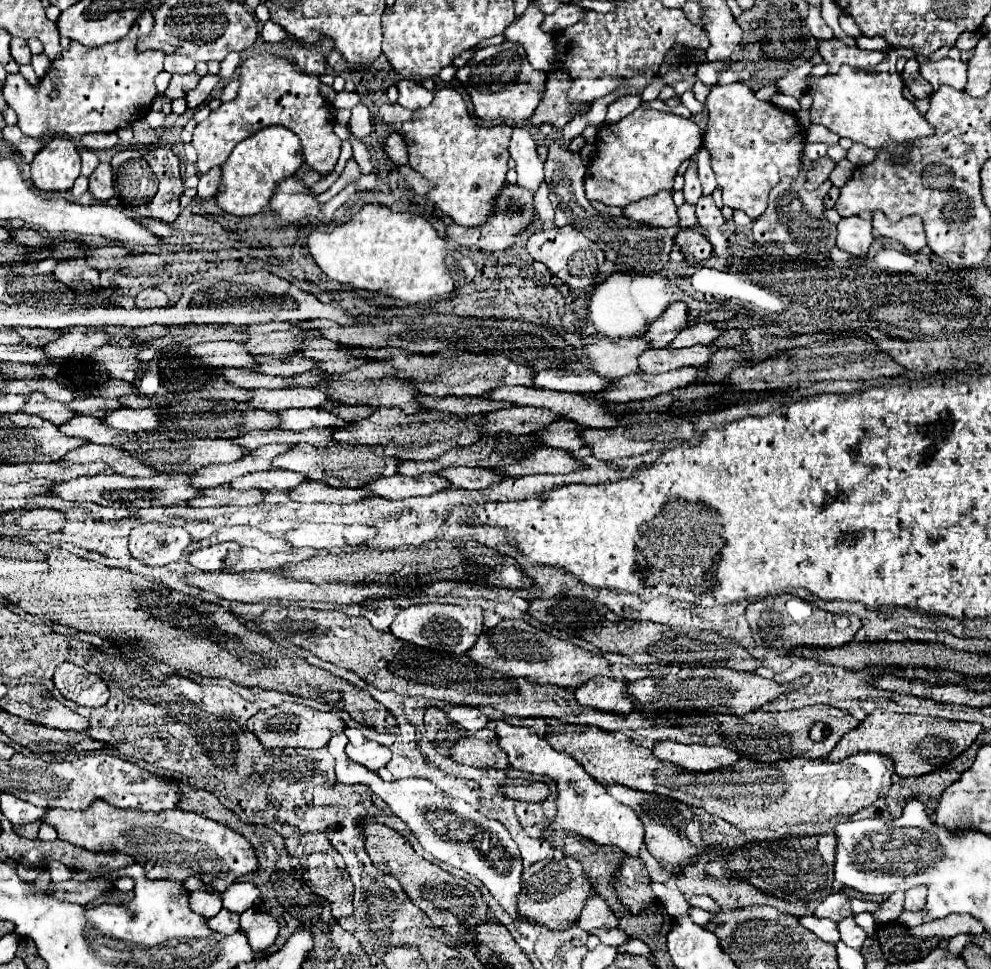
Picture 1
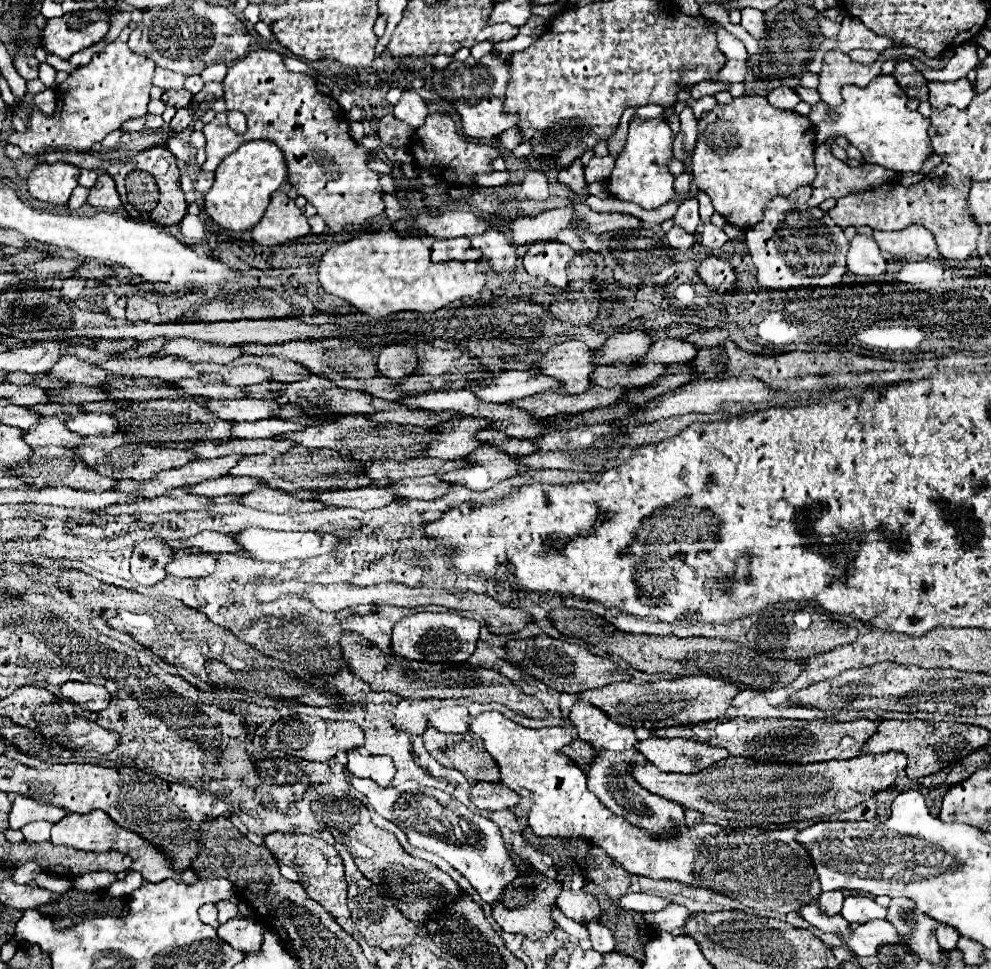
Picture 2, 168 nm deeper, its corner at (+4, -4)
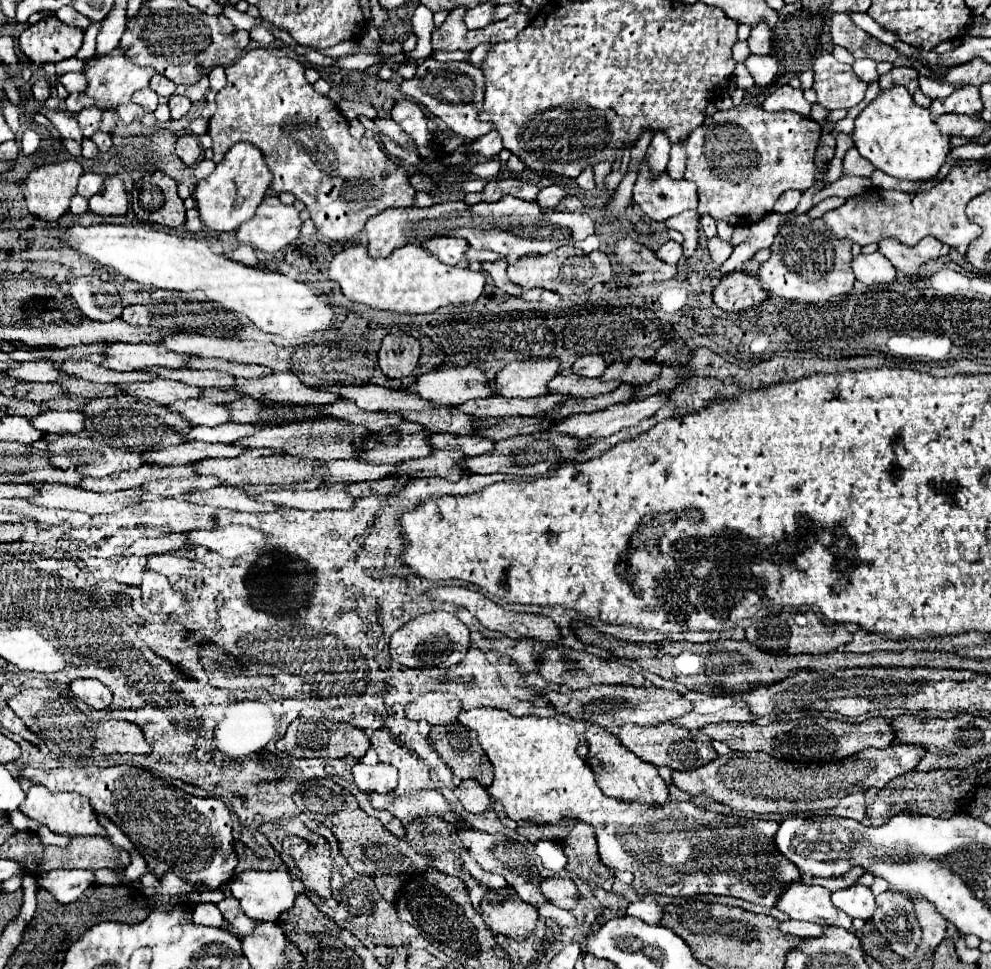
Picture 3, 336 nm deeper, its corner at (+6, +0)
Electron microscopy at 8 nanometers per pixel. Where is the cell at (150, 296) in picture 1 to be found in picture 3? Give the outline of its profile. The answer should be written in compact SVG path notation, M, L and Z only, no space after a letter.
M141 304L125 306L121 318L123 318L125 322L129 322L129 324L139 324L139 326L147 326L147 324L151 322L151 314L149 314L147 306L141 306Z

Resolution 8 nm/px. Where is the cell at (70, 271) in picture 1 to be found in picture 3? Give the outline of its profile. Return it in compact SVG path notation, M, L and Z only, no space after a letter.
M73 278L69 282L69 294L73 296L79 310L99 322L107 322L121 316L123 302L119 294L111 288L111 282L97 278Z

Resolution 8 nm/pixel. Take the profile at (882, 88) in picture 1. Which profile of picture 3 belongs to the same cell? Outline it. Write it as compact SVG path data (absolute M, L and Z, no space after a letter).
M905 86L879 90L877 98L855 118L853 140L863 158L899 180L931 180L949 154L949 136L943 136L927 108L913 102Z

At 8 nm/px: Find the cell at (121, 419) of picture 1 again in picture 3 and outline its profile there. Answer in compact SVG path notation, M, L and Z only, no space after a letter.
M47 410L35 416L33 426L45 434L81 434L85 430L85 414Z

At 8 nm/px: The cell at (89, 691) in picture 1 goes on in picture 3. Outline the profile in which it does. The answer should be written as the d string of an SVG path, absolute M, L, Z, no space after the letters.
M73 680L69 688L77 698L95 710L107 708L111 704L111 690L99 680Z

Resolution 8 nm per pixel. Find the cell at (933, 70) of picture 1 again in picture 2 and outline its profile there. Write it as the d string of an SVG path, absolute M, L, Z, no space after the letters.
M967 78L957 82L929 82L929 102L933 110L943 110L947 106L955 106L965 110L975 96Z

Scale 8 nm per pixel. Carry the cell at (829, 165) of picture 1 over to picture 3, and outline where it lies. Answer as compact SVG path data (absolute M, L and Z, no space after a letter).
M789 190L789 192L781 194L781 198L773 206L773 212L779 212L779 214L793 212L797 208L797 204L799 204L799 198L801 198L799 190Z

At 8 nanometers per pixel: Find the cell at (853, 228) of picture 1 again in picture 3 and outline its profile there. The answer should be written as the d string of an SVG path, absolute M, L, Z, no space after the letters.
M879 252L873 254L859 254L853 256L853 272L855 278L867 286L873 284L889 284L895 280L895 268L893 264Z

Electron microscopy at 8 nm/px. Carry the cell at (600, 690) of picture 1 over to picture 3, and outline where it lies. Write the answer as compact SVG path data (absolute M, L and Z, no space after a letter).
M587 722L585 740L589 746L587 764L595 774L595 782L605 796L617 798L621 802L645 802L647 806L661 806L669 800L669 790L665 780L659 776L657 768L645 760L639 760L629 748L621 746L619 738L601 726Z

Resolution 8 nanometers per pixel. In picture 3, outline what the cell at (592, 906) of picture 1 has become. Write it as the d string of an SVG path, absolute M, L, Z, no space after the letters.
M547 878L541 882L541 892L557 908L573 910L579 902L579 890L571 878Z

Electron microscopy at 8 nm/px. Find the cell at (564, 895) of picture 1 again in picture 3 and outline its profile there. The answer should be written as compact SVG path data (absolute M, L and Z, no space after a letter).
M509 886L499 890L487 890L481 900L481 912L485 914L493 932L505 934L513 940L529 938L539 918L537 908L515 896Z

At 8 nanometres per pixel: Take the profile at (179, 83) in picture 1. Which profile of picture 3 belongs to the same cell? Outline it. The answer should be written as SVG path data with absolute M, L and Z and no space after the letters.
M173 94L167 104L171 108L171 118L173 120L183 118L189 112L189 108L191 108L191 100L187 96L179 96L179 94Z

